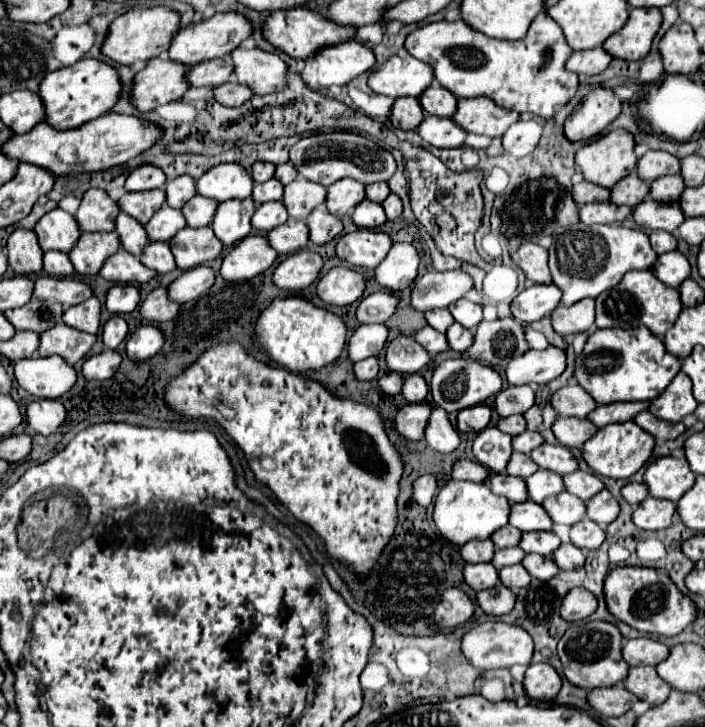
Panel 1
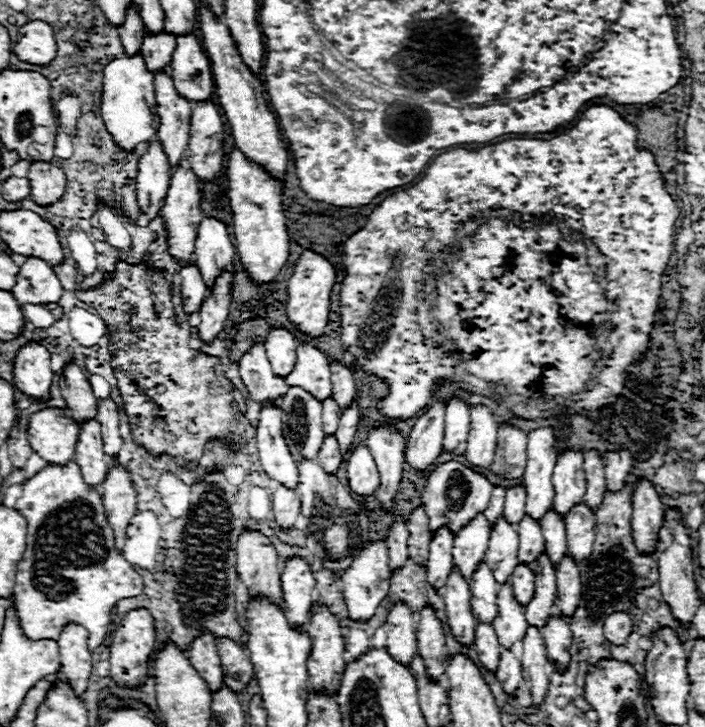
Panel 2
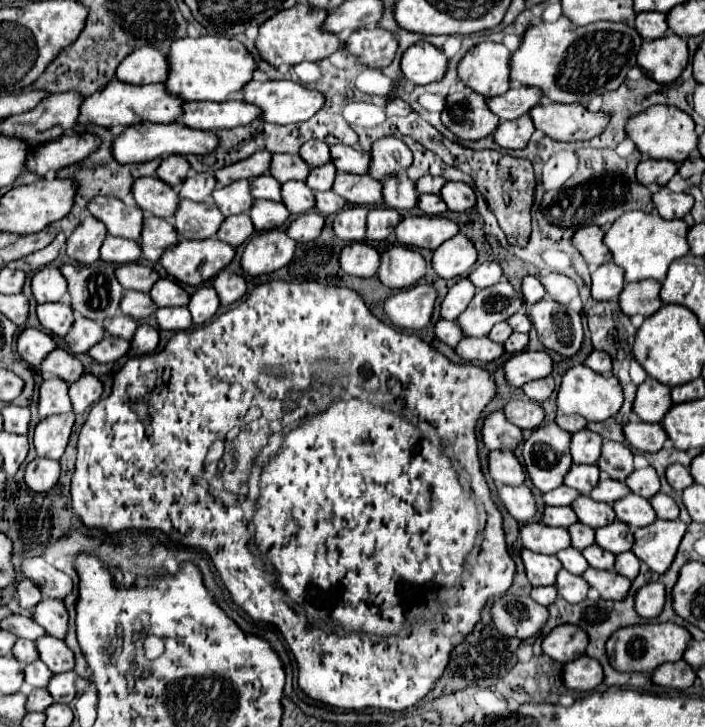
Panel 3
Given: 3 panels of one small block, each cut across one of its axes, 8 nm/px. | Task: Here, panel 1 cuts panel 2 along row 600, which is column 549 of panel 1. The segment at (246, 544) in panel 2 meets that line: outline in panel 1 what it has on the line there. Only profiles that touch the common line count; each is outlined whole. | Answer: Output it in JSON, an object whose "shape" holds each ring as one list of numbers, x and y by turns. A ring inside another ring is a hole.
{"shape":[[526,242,522,244,514,256,512,262,522,268,526,274,527,284,550,284,550,270,548,270,548,250,544,250,538,244]]}

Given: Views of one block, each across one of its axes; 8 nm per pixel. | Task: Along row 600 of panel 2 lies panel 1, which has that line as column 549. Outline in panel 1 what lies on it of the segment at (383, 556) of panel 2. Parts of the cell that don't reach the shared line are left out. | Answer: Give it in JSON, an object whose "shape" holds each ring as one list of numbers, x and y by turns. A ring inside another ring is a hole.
{"shape":[[548,346,546,350,528,350,506,366,506,380,510,384,548,384,558,378,566,368,566,354,560,348]]}

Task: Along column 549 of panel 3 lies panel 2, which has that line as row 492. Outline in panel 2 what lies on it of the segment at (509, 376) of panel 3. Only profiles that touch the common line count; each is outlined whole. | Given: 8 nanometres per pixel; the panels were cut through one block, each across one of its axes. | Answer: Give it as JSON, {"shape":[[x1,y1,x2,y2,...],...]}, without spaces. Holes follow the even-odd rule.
{"shape":[[360,444,348,458,348,482,350,490,360,496,372,496,378,486,378,468,366,444]]}

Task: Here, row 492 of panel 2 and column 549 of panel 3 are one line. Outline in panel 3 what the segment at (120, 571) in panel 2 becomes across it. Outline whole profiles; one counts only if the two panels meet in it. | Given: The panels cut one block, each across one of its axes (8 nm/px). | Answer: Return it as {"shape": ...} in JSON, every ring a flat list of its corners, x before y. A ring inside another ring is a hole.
{"shape":[[566,16,556,22,530,26,522,44,510,56,510,82,540,88,546,98,560,104,586,104,592,96,616,90,626,72,636,66,636,54,642,46,638,32,626,24,594,22,576,26]]}

